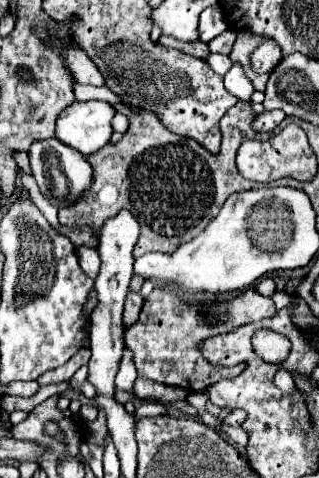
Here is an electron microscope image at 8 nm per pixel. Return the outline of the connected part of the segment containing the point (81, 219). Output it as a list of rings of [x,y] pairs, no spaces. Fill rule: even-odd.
[[[239,101],[237,105],[231,107],[221,118],[219,123],[221,131],[223,131],[223,145],[219,153],[209,153],[205,151],[205,147],[201,147],[197,141],[189,139],[189,137],[181,137],[171,133],[157,115],[143,111],[143,113],[131,113],[125,105],[117,105],[117,109],[121,113],[125,113],[131,121],[129,131],[123,135],[123,139],[117,145],[105,145],[105,149],[89,155],[89,163],[95,171],[95,181],[93,181],[93,191],[89,191],[89,195],[85,195],[85,199],[81,199],[81,203],[75,203],[69,209],[59,209],[59,223],[65,227],[91,227],[97,231],[101,231],[103,223],[117,215],[121,209],[129,209],[133,213],[133,217],[139,221],[141,225],[141,235],[139,241],[135,245],[135,259],[143,253],[149,251],[175,251],[179,247],[179,243],[185,243],[189,239],[193,239],[195,235],[199,235],[219,213],[219,209],[223,207],[225,199],[231,193],[237,191],[245,191],[245,189],[255,189],[259,187],[253,181],[247,181],[239,175],[237,167],[235,167],[235,155],[237,155],[237,147],[245,141],[245,139],[259,139],[263,135],[255,133],[251,129],[251,121],[255,117],[255,111],[251,109],[251,105],[247,101]],[[105,187],[115,187],[117,189],[117,201],[113,205],[109,205],[109,199],[103,197],[103,189]]]

